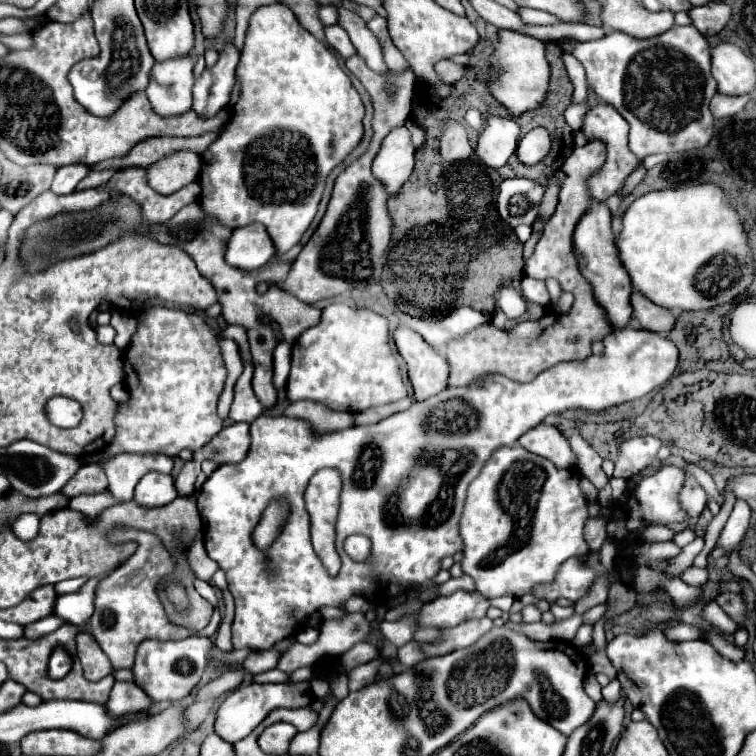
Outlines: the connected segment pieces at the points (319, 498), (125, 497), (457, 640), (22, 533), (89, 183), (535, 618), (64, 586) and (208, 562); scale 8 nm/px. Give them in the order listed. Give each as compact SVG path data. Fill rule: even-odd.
M322 468L322 470L318 470L310 478L310 484L308 484L306 496L304 496L306 498L306 510L310 514L312 546L318 552L320 560L324 562L324 566L328 568L331 576L337 575L340 570L340 557L338 552L336 552L336 546L334 546L334 538L336 538L334 522L336 522L338 506L340 506L340 490L342 490L342 476L340 476L340 472L334 470L334 468Z
M120 454L102 462L102 468L108 476L108 490L122 502L132 500L134 486L148 470L170 474L174 468L174 458L162 454Z
M488 616L480 618L480 620L468 620L468 622L462 622L456 628L442 630L444 640L440 644L422 644L422 648L430 656L442 656L446 652L472 646L482 634L490 632L490 628L492 628L492 620Z
M24 514L14 522L12 530L20 540L34 540L38 534L38 522L40 518L36 514Z
M92 170L84 180L77 185L77 190L86 190L90 188L98 188L102 184L106 184L110 178L114 176L114 170Z
M528 604L522 608L522 616L524 616L524 622L530 624L530 622L540 622L542 618L542 610L536 606L536 604Z
M76 578L76 580L58 582L54 588L56 588L56 594L58 594L58 596L62 596L62 594L72 594L72 592L78 592L82 584L86 584L86 578Z
M198 536L196 542L192 544L192 548L190 548L190 556L188 556L188 558L190 558L190 564L192 564L194 572L196 572L196 576L198 576L200 580L204 580L204 582L212 582L212 576L216 574L218 564L206 554L200 536Z

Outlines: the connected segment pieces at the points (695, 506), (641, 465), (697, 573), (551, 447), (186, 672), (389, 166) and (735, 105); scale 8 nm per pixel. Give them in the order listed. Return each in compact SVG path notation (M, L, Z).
M685 473L684 490L680 492L680 506L682 510L686 510L686 520L700 516L706 506L706 492L688 473Z
M640 436L622 442L620 458L614 468L614 478L630 480L638 472L642 472L646 466L650 466L656 460L660 446L662 442L654 436Z
M690 568L690 570L682 572L680 578L682 578L684 582L688 582L690 586L698 586L698 584L702 584L702 582L708 580L708 572L706 572L704 568Z
M538 424L530 428L530 432L522 434L518 438L518 444L532 454L552 460L558 468L570 468L570 470L576 468L578 462L576 454L572 452L568 440L554 426Z
M190 636L186 640L144 640L136 652L136 664L132 668L136 684L154 702L178 702L186 698L200 682L214 642L204 636Z
M406 126L394 128L382 142L378 156L374 158L374 176L388 188L388 194L396 194L414 170L416 146Z
M716 94L710 102L710 110L714 118L730 118L736 116L738 112L744 110L744 106L752 100L752 96L726 96L726 94Z

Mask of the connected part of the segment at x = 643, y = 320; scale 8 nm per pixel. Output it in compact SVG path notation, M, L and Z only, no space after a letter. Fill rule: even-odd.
M638 292L632 294L632 308L634 308L634 318L646 330L670 332L674 328L676 312L662 308L662 306L656 306L644 294L638 294Z

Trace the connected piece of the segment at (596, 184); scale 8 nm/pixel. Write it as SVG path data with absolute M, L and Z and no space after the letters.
M598 104L594 108L588 110L586 118L584 118L584 132L590 136L590 138L600 138L606 148L608 148L608 160L606 164L600 168L598 174L590 176L588 180L588 188L590 188L590 196L598 202L606 202L610 196L618 194L620 188L624 186L626 178L638 170L642 166L642 160L638 156L634 156L628 148L628 122L614 110L614 106L610 104Z

